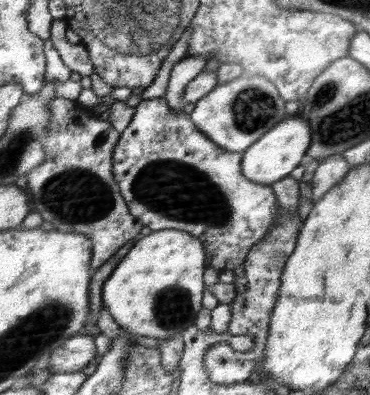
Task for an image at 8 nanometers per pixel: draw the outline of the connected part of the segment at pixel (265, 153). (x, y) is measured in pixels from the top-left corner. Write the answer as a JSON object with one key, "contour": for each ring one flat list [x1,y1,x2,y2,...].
{"contour":[[291,117,287,121,280,121,279,124,244,151,241,169,245,177,251,181,270,185,288,177,295,167,303,164,309,157,311,145,312,133,307,121]]}

